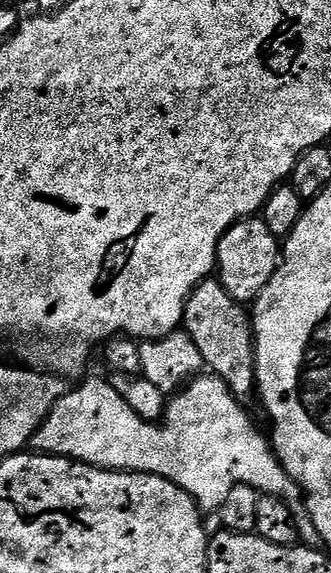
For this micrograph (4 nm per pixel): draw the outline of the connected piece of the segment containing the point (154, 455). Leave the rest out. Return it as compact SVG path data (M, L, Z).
M208 372L191 379L167 403L161 422L147 422L134 408L130 408L130 404L126 404L111 381L90 378L81 381L66 396L62 396L58 404L54 404L46 420L32 436L30 446L33 451L73 460L98 460L102 470L129 470L131 474L162 476L178 484L178 488L186 491L204 512L219 511L226 504L226 496L230 496L236 486L252 486L261 495L278 498L289 504L301 501L300 487L276 458L271 441L265 435L264 438L260 435L251 416L240 407L243 406L241 399L233 396L226 383L215 374Z

